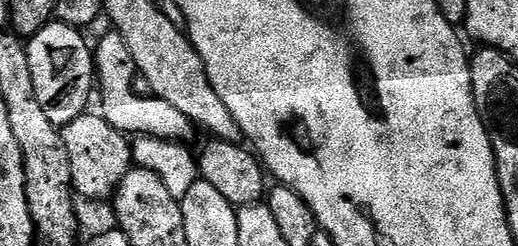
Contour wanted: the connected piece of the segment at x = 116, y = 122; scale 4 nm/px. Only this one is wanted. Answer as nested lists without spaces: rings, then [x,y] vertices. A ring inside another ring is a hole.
[[[109,33],[100,44],[95,44],[94,58],[98,72],[98,99],[104,102],[102,114],[104,119],[114,129],[124,132],[129,137],[149,136],[153,139],[169,141],[188,141],[194,132],[194,125],[185,115],[178,113],[174,105],[155,97],[143,99],[132,92],[132,83],[124,79],[124,63],[126,67],[126,52],[122,37]]]

